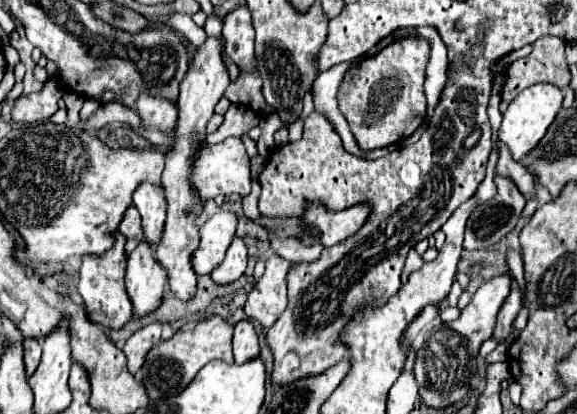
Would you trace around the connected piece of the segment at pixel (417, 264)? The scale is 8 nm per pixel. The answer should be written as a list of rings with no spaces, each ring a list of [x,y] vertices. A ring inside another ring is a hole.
[[[412,249],[412,253],[408,253],[408,261],[406,261],[406,267],[404,267],[404,273],[402,273],[402,285],[406,283],[406,279],[408,279],[408,273],[412,273],[412,271],[418,271],[420,267],[424,265],[424,261],[422,261],[422,257]]]

